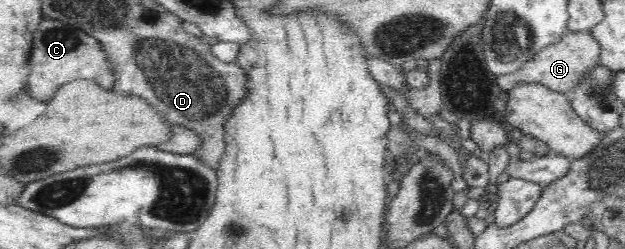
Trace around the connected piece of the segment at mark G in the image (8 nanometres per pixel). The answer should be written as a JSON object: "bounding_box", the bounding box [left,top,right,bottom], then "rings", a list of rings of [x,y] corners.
{"bounding_box":[497,31,600,94],"rings":[[[590,31],[567,32],[555,44],[549,45],[533,55],[519,70],[511,74],[497,76],[497,84],[503,92],[509,92],[517,84],[528,82],[529,84],[542,84],[549,90],[567,94],[581,80],[583,75],[588,74],[589,69],[600,64],[600,52],[600,44],[591,36]]]}

